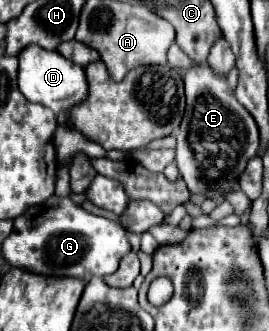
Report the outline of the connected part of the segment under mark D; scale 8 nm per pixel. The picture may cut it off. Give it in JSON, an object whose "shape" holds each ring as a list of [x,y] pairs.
{"shape":[[[28,46],[18,54],[18,88],[26,100],[50,108],[56,116],[70,114],[70,110],[88,100],[88,80],[84,68],[66,60],[56,50],[48,52],[40,46]]]}

